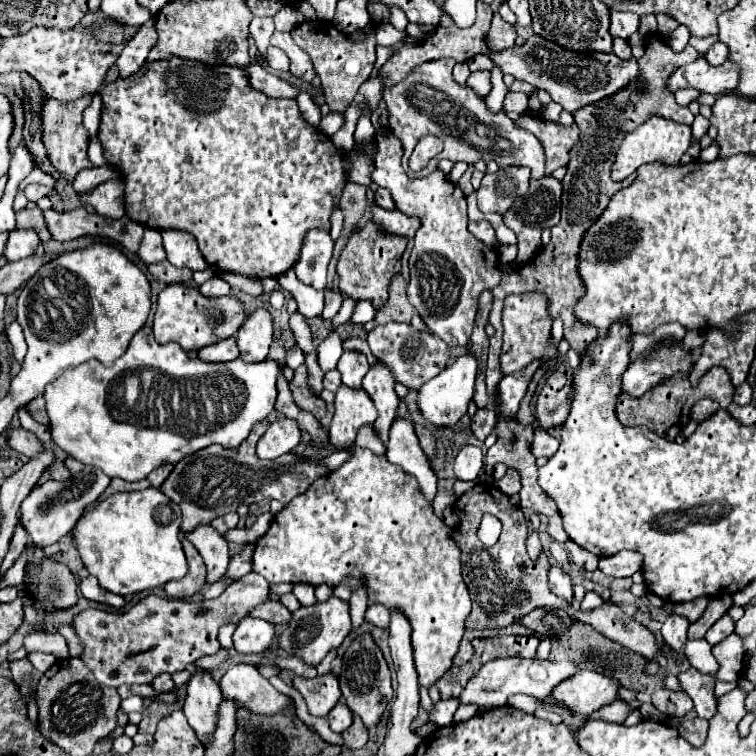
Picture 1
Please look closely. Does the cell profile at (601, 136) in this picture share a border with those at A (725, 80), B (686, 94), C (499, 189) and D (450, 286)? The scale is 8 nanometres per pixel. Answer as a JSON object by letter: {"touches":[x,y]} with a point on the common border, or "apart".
{"A":{"touches":[675,71]},"B":{"touches":[679,103]},"C":"apart","D":{"touches":[500,281]}}

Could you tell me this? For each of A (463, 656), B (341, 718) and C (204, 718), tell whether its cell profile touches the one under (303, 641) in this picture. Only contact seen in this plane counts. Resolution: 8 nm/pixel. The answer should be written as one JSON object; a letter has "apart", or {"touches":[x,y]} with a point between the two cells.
{"A":"apart","B":"apart","C":"apart"}

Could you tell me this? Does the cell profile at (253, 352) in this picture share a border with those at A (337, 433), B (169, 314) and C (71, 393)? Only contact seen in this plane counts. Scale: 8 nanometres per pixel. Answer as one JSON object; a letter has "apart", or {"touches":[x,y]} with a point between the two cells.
{"A":"apart","B":{"touches":[239,326]},"C":{"touches":[252,361]}}

